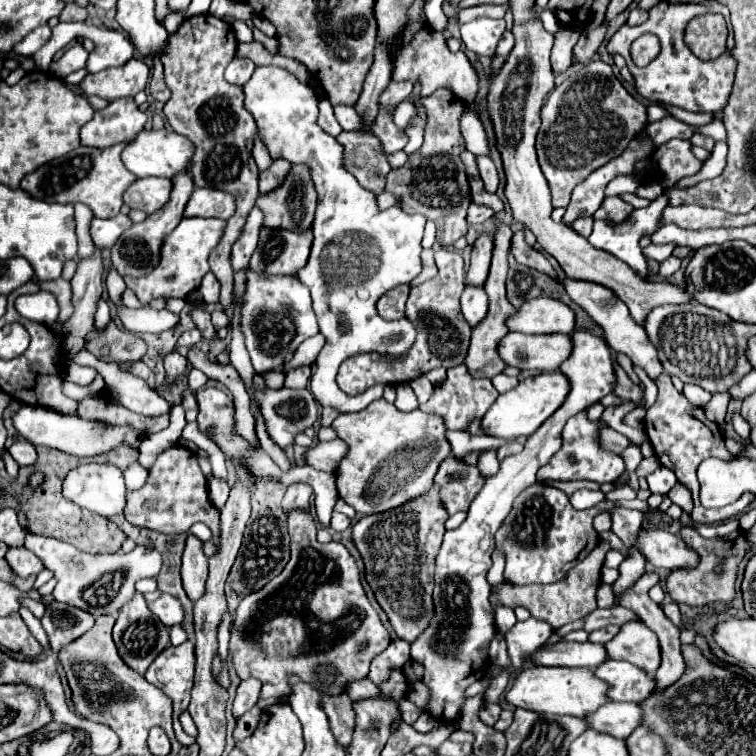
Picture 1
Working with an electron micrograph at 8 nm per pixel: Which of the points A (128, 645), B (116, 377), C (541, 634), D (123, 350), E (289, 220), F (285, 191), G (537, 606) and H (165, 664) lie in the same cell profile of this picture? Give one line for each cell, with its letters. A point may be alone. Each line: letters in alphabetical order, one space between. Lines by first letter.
A
B
C
D
E F
G
H

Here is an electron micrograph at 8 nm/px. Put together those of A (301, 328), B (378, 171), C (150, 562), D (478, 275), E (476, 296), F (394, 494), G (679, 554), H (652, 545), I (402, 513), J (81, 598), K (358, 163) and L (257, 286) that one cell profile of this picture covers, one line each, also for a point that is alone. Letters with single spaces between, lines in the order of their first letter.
A L
B K
C J
D
E
F
G H
I

